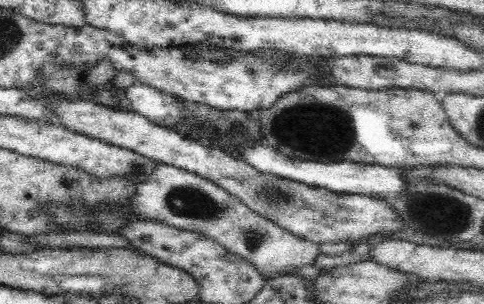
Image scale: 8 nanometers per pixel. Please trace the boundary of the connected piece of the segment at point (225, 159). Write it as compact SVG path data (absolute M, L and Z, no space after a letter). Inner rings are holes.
M61 98L60 101L50 101L43 99L55 115L61 117L61 124L73 132L87 135L91 138L102 140L103 142L123 147L127 150L133 150L147 158L159 161L160 163L174 166L175 168L186 170L187 172L198 174L201 178L206 178L215 184L222 186L223 189L235 195L243 201L248 207L255 210L256 213L271 219L279 227L287 232L312 242L315 245L327 244L330 242L355 242L361 238L371 238L372 240L380 239L387 234L401 232L405 228L403 215L397 213L393 205L389 205L387 199L372 197L362 194L345 194L336 193L320 186L309 186L301 182L292 181L273 174L265 174L255 170L245 160L232 157L223 152L218 147L208 146L203 142L195 142L183 137L181 134L173 131L171 128L162 127L157 123L149 121L147 117L139 113L117 111L100 104L93 104L87 100L71 101Z

